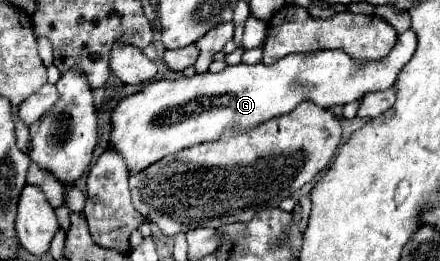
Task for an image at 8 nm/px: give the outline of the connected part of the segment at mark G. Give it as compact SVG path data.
M406 30L398 36L396 46L384 60L368 60L368 62L356 62L352 56L340 50L320 50L320 52L306 52L306 54L288 54L280 58L278 62L266 66L266 64L236 64L226 66L220 74L204 72L194 74L190 78L182 76L178 80L156 80L148 82L140 92L122 98L114 110L112 110L112 144L116 150L124 156L130 170L144 170L146 166L158 162L160 158L180 152L184 148L220 140L220 136L226 130L232 132L244 132L248 128L254 128L268 118L282 116L292 112L302 100L312 100L320 108L334 108L344 106L350 102L360 100L366 92L378 92L386 90L394 84L398 72L410 62L412 54L416 50L416 34L412 30Z

